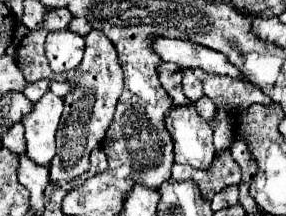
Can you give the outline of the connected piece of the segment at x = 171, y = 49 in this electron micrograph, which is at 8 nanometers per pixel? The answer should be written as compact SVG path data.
M157 37L153 39L153 49L157 55L161 55L163 61L175 63L181 69L203 69L205 73L213 75L229 75L233 79L243 79L239 69L233 69L233 65L227 61L227 57L223 57L223 53L215 53L213 49L207 49L203 45Z

